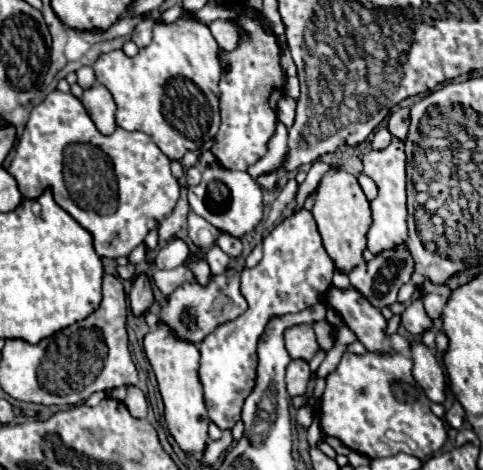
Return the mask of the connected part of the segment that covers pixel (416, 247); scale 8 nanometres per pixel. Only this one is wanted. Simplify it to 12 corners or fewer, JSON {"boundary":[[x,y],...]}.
{"boundary":[[407,216],[408,243],[416,269],[433,282],[445,284],[463,264],[443,260],[425,250],[415,218]]}

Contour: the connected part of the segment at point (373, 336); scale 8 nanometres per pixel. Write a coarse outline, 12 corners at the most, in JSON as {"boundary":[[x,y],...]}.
{"boundary":[[331,288],[341,314],[369,352],[385,352],[387,320],[353,288]]}

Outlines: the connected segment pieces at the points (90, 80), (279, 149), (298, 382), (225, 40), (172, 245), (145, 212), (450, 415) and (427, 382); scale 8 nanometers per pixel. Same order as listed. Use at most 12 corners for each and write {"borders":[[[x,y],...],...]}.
{"borders":[[[89,66],[77,70],[79,86],[83,90],[95,84],[93,68]],[[277,120],[275,134],[267,142],[265,156],[249,166],[257,178],[285,160],[287,128]],[[291,360],[287,392],[291,398],[307,392],[309,364]],[[215,20],[209,26],[221,50],[239,46],[239,28],[231,20]],[[183,240],[165,244],[157,258],[157,270],[181,266],[189,256]],[[33,108],[9,174],[129,256],[181,188],[147,134]],[[453,400],[445,412],[445,420],[451,428],[461,428],[463,406]],[[411,346],[413,376],[431,402],[447,398],[447,378],[433,352]]]}

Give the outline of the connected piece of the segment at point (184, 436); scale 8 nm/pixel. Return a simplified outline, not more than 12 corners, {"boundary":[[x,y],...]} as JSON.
{"boundary":[[159,324],[145,354],[185,454],[205,450],[199,350]]}

